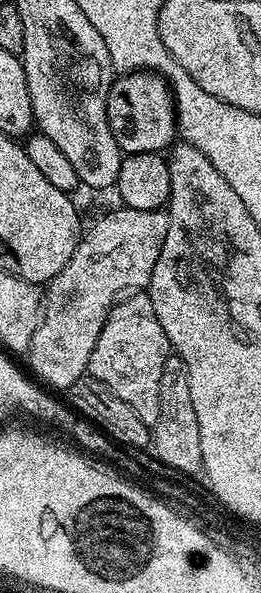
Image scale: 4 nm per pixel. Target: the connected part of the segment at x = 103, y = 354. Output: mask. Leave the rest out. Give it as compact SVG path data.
M141 290L125 295L108 312L106 322L102 326L102 334L98 334L98 340L94 342L94 348L90 354L87 375L93 376L98 382L102 382L142 422L150 426L158 422L158 402L160 401L160 387L162 386L162 366L166 366L170 355L170 345L166 338L166 330L162 330L162 322L158 322L158 314L154 314L154 302L150 302L147 291Z

